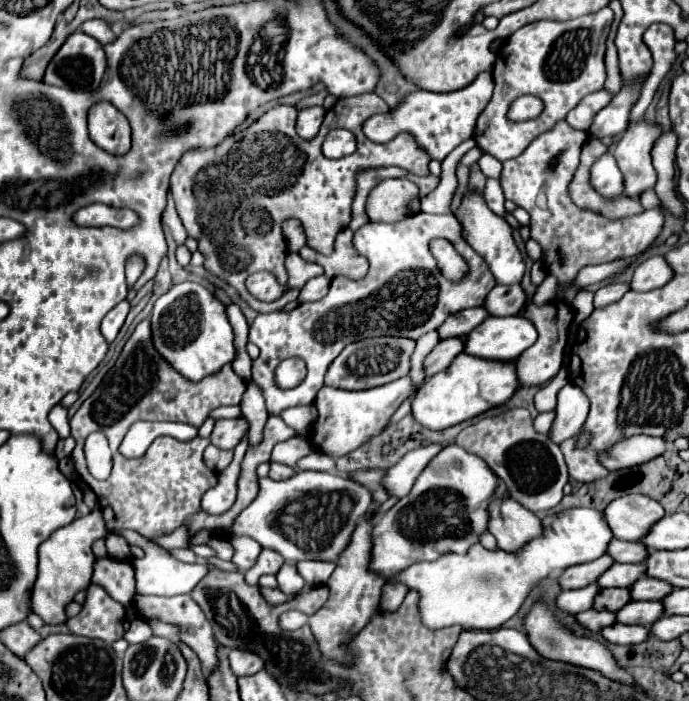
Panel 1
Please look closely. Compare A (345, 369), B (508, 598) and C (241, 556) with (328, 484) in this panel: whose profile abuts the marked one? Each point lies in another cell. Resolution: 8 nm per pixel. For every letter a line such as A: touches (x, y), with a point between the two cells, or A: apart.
A: apart
B: apart
C: touches (250, 539)

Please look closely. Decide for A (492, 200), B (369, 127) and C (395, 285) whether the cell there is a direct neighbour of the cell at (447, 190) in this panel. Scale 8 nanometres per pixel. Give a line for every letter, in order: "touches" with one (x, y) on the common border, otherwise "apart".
A: apart
B: touches (457, 146)
C: touches (434, 213)

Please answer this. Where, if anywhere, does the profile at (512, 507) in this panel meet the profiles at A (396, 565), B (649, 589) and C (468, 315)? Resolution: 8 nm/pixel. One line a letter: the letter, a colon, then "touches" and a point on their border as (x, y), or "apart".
A: touches (490, 510)
B: apart
C: apart

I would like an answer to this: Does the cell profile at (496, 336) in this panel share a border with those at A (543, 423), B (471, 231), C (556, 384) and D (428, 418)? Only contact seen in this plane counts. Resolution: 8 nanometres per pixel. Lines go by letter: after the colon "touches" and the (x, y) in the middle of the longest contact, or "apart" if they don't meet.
A: apart
B: apart
C: apart
D: touches (488, 359)

